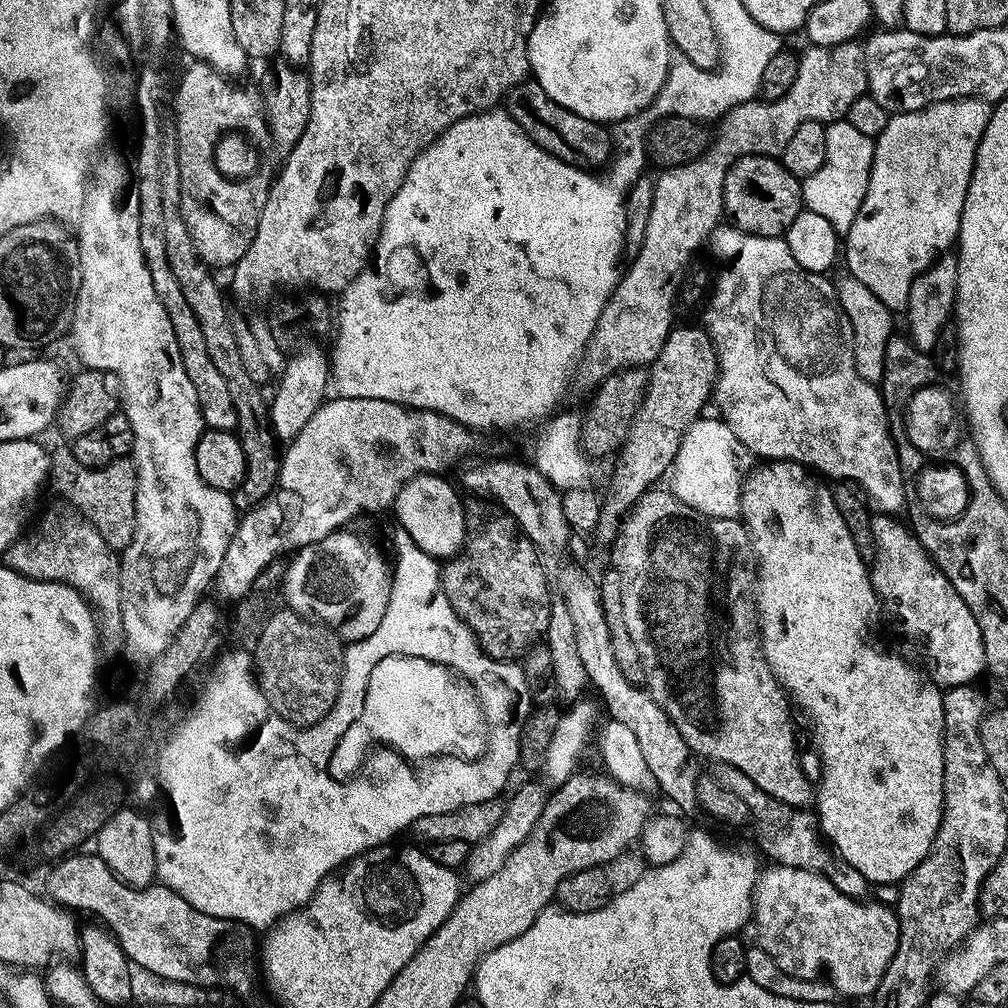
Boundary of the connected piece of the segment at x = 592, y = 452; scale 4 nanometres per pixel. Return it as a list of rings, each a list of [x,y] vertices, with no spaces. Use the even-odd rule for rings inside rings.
[[[633,368],[622,372],[615,372],[601,384],[596,385],[591,393],[592,401],[588,409],[582,412],[580,422],[580,446],[585,456],[608,456],[619,453],[624,447],[624,440],[628,436],[630,426],[634,422],[634,414],[644,401],[644,391],[648,389],[648,372],[644,368]]]

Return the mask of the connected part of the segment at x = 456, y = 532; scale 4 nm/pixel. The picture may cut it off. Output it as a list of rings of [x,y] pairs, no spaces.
[[[421,471],[419,474],[409,475],[400,485],[394,513],[396,524],[404,528],[414,539],[420,549],[439,560],[449,560],[460,552],[465,540],[466,518],[464,517],[465,501],[460,500],[461,493],[457,485],[443,480],[443,475]]]

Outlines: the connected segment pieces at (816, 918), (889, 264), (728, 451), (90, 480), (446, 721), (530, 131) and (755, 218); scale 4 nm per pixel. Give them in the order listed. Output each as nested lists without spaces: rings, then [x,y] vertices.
[[[769,863],[768,869],[756,878],[752,895],[751,923],[756,923],[758,945],[770,954],[778,968],[794,978],[814,979],[833,984],[844,996],[871,997],[882,978],[890,958],[898,950],[898,918],[891,907],[884,904],[864,904],[863,899],[842,894],[820,872],[795,868],[785,864]]]
[[[947,100],[913,112],[898,112],[888,117],[888,125],[875,138],[874,162],[862,206],[854,226],[842,240],[842,260],[848,263],[847,275],[858,278],[893,314],[900,314],[910,302],[914,278],[945,255],[960,234],[960,219],[966,190],[976,161],[976,148],[992,117],[993,105],[987,100]]]
[[[701,418],[686,430],[682,446],[678,446],[678,454],[672,459],[670,491],[702,514],[730,520],[740,516],[740,491],[753,464],[752,453],[738,442],[731,426],[719,418]]]
[[[64,446],[51,453],[48,461],[48,480],[50,488],[60,495],[63,503],[77,508],[78,511],[102,534],[102,542],[110,546],[112,551],[120,554],[130,546],[134,538],[136,525],[136,465],[131,459],[125,458],[110,462],[110,466],[87,468],[74,458],[71,447]]]
[[[416,688],[416,692],[388,692],[388,708],[384,708],[384,716],[380,716],[380,708],[365,708],[364,712],[376,712],[376,716],[354,718],[350,726],[346,726],[346,734],[338,738],[338,746],[334,746],[334,754],[330,754],[328,772],[334,779],[344,782],[355,777],[364,767],[366,757],[377,746],[387,746],[393,752],[400,753],[405,761],[427,762],[438,756],[457,756],[463,760],[477,760],[488,750],[488,718],[484,715],[484,703],[471,688]]]
[[[528,78],[524,83],[511,88],[504,95],[502,108],[510,118],[514,118],[514,122],[518,122],[520,129],[542,151],[548,152],[551,156],[585,170],[600,170],[609,163],[614,151],[609,129],[595,120],[587,120],[558,106],[558,102],[550,99],[546,90],[542,90],[542,86],[535,80]]]
[[[750,154],[738,158],[730,166],[730,170],[726,170],[723,202],[724,216],[732,219],[729,220],[731,227],[755,236],[783,237],[790,222],[794,222],[794,218],[798,218],[798,214],[804,208],[804,189],[801,181],[797,180],[794,174],[790,174],[790,170],[786,170],[786,166],[781,164],[777,157]]]

